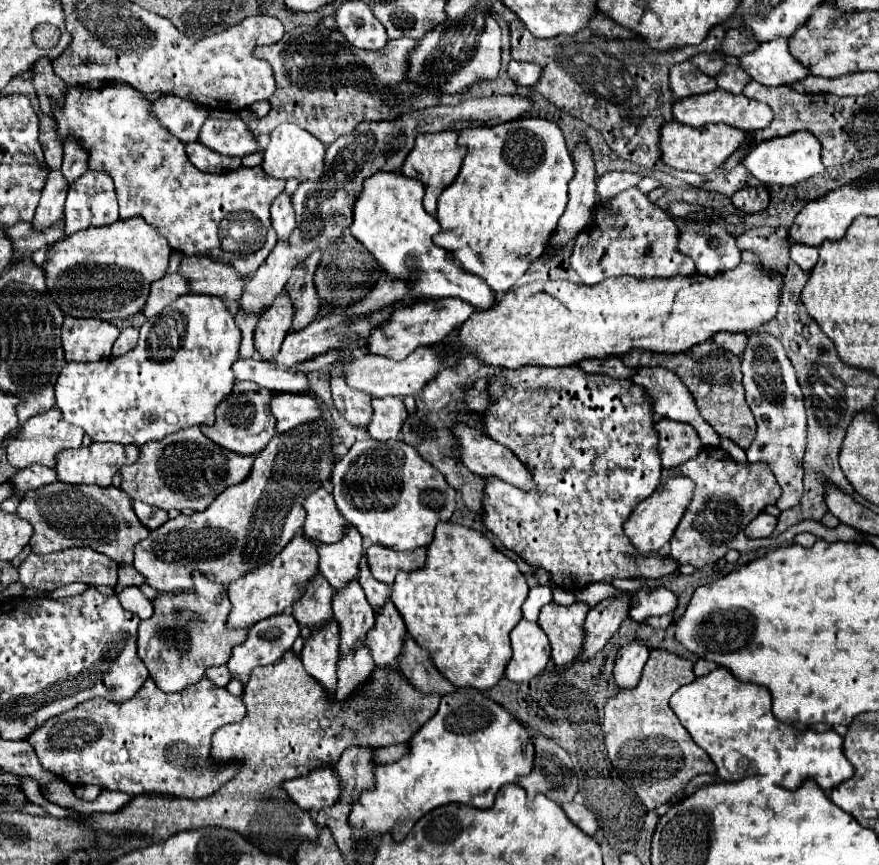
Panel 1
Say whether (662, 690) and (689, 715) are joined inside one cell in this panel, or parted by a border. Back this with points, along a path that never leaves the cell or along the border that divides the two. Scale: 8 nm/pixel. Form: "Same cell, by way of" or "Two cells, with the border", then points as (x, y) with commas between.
Two cells, with the border (697, 678), (689, 685), (680, 687), (670, 697), (669, 706), (680, 720), (680, 723), (686, 728), (686, 731), (690, 733), (694, 743), (705, 752)

